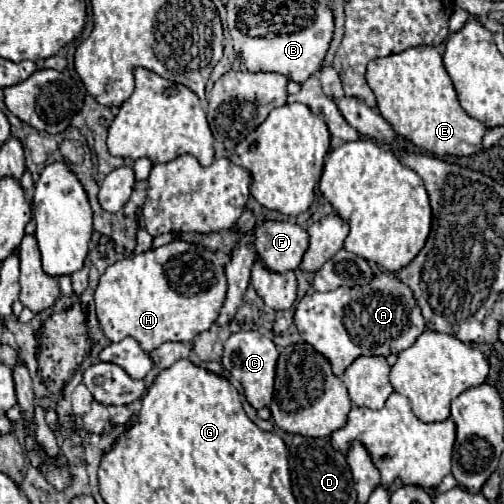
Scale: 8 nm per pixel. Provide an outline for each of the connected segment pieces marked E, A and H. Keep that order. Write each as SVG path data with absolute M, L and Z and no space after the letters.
M417 46L417 48L409 48L405 52L399 54L391 54L385 58L375 58L367 64L367 84L373 90L375 98L377 98L377 108L381 112L381 116L393 126L393 130L403 136L405 140L409 140L411 144L419 146L419 148L427 148L427 154L433 156L471 156L475 152L481 150L481 138L485 136L487 128L471 118L459 104L453 82L443 66L441 54L433 48L433 46Z
M381 272L375 274L369 286L371 288L337 288L331 292L307 292L297 304L295 326L301 338L313 348L317 348L317 352L321 352L325 358L329 358L335 376L341 376L345 368L359 356L399 354L401 350L409 348L417 340L417 336L425 330L425 322L421 310L415 304L413 292L405 284L401 284L401 280Z
M177 238L161 248L131 254L111 264L99 278L99 286L95 290L95 306L99 326L111 342L121 342L123 338L131 336L145 352L151 352L163 342L189 342L197 334L205 332L217 320L225 302L225 292L227 278L223 258L217 252L203 248L201 244Z

